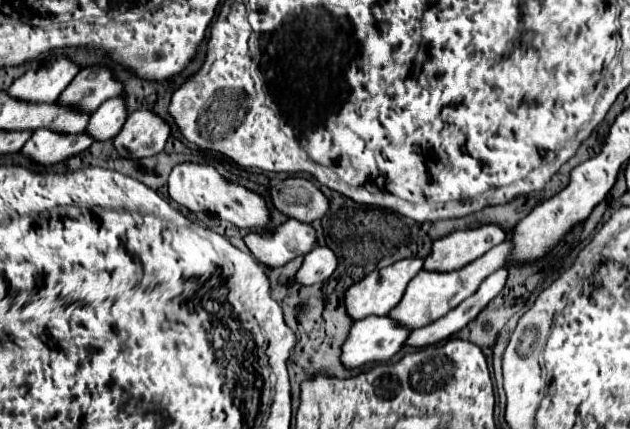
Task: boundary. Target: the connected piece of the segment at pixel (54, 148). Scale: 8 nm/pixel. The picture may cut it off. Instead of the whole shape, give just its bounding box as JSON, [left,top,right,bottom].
[21,129,91,167]

